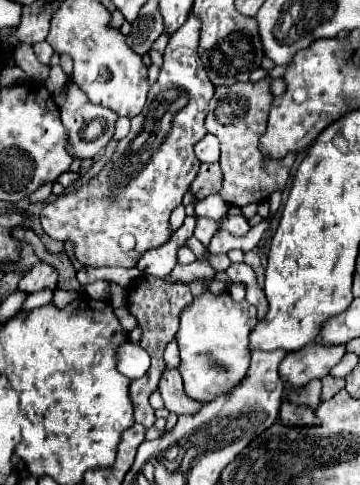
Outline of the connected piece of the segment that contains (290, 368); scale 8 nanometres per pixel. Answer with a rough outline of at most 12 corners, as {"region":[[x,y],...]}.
{"region":[[308,345],[286,355],[282,383],[322,379],[344,357],[344,345]]}

